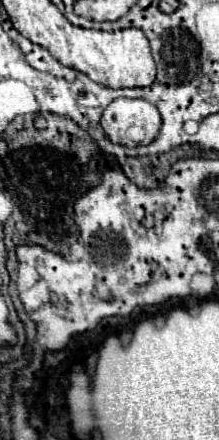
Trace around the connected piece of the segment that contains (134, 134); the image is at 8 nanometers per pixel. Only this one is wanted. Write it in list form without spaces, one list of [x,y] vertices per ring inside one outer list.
[[[117,98],[105,108],[101,126],[105,128],[105,134],[111,142],[131,146],[131,140],[137,145],[144,140],[144,134],[136,126],[141,126],[145,130],[145,144],[149,144],[159,136],[163,120],[159,110],[147,100]]]

